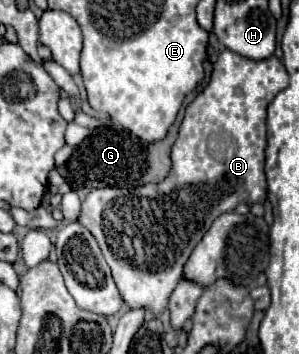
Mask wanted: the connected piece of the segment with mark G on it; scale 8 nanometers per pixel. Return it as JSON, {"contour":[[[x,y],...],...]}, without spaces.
{"contour":[[[191,93],[184,99],[183,105],[178,112],[174,126],[170,128],[168,136],[160,142],[140,142],[136,136],[130,136],[128,130],[122,128],[114,128],[114,126],[104,126],[104,128],[96,128],[92,136],[88,136],[82,144],[76,146],[76,152],[70,156],[70,168],[66,162],[66,180],[70,182],[72,188],[104,188],[104,186],[118,186],[118,188],[136,188],[142,184],[156,184],[162,182],[170,168],[172,168],[172,160],[170,160],[170,150],[178,138],[178,128],[182,124],[184,111],[188,104],[195,98],[195,93]]]}

